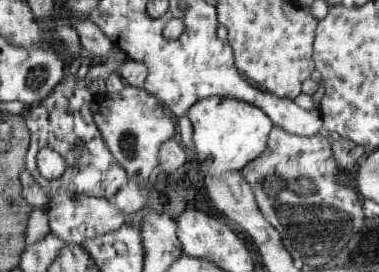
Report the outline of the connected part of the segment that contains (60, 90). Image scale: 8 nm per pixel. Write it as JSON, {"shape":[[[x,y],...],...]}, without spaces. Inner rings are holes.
{"shape":[[[115,46],[115,54],[104,62],[94,63],[82,79],[70,75],[64,83],[58,83],[52,94],[29,108],[25,113],[25,123],[31,133],[31,143],[26,151],[25,168],[32,178],[46,189],[58,191],[62,188],[69,193],[85,193],[86,196],[112,199],[117,192],[128,182],[128,170],[113,156],[101,129],[93,119],[93,105],[96,96],[88,88],[91,80],[107,79],[112,72],[128,59],[127,56]],[[50,147],[65,157],[68,168],[62,177],[48,180],[42,177],[38,164],[38,152]]]}

